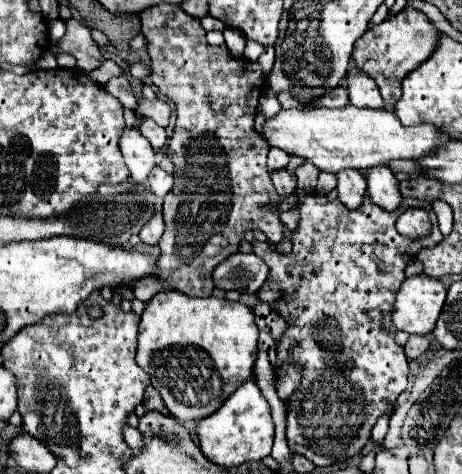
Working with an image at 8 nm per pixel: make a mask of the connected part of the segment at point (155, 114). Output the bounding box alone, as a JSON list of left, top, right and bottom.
[134,97,170,127]

